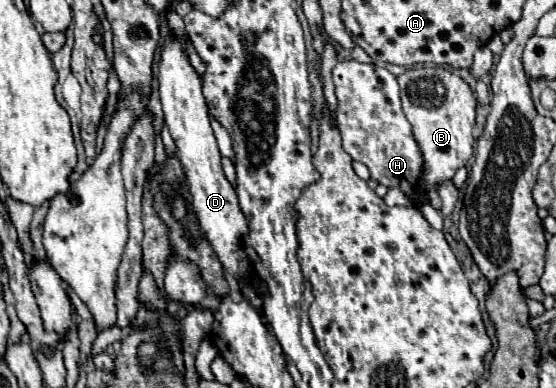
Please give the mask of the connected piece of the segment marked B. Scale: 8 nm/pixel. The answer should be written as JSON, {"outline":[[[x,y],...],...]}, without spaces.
{"outline":[[[414,67],[398,77],[402,109],[406,119],[414,127],[414,137],[420,143],[424,155],[424,187],[432,201],[432,207],[440,211],[438,187],[452,179],[454,173],[468,163],[474,151],[472,127],[476,123],[476,95],[470,85],[446,67]]]}

